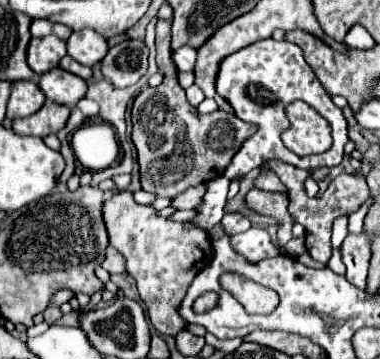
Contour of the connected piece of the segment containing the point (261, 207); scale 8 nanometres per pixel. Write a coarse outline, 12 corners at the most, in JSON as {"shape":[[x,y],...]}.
{"shape":[[252,189],[244,197],[254,213],[278,219],[278,247],[292,239],[288,195]]}

